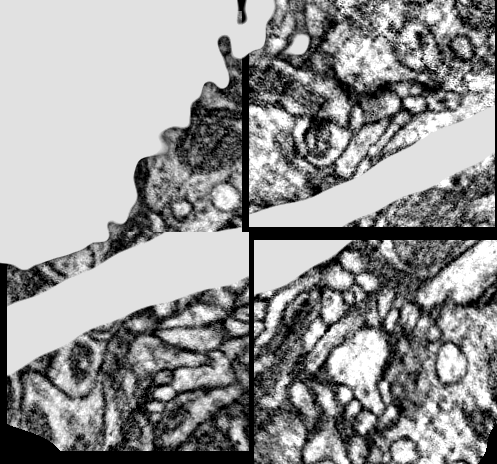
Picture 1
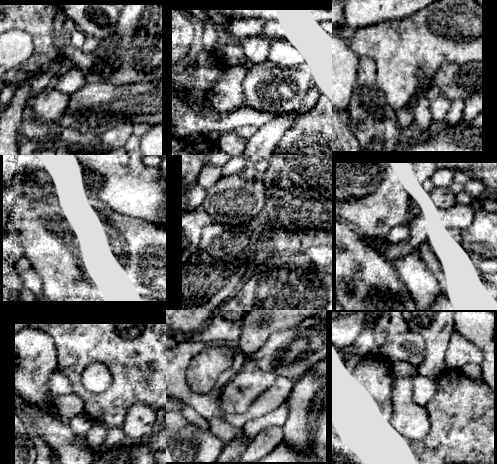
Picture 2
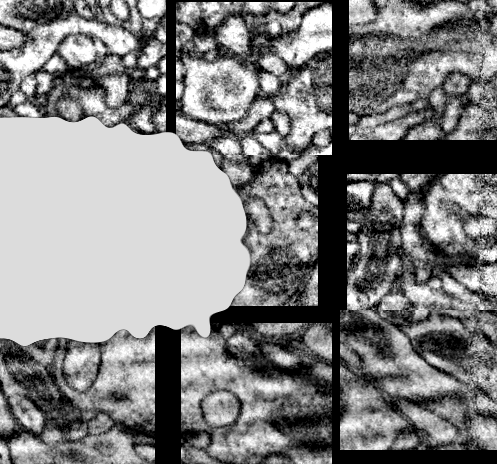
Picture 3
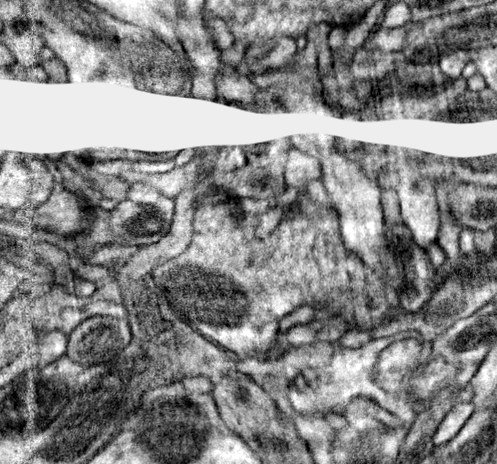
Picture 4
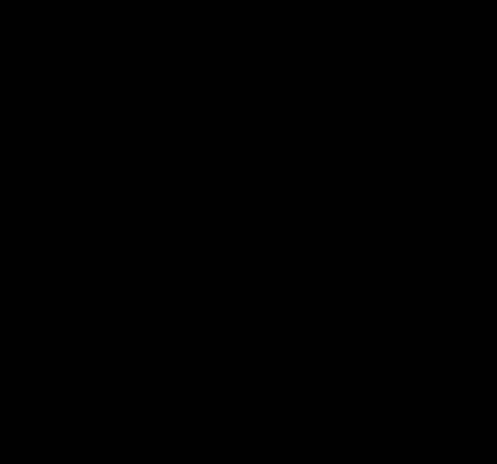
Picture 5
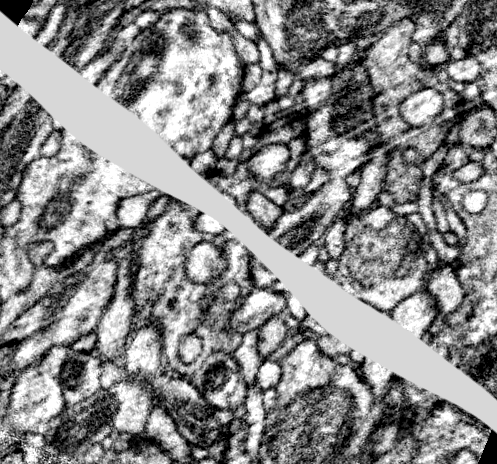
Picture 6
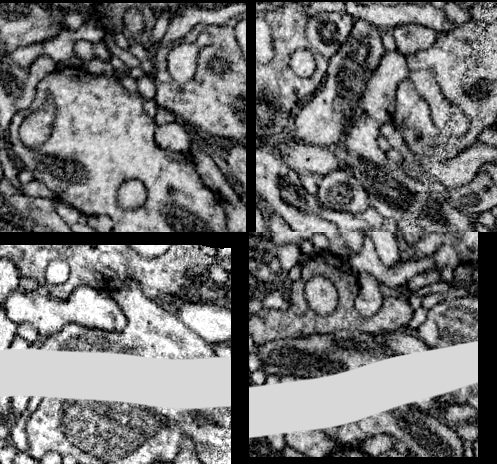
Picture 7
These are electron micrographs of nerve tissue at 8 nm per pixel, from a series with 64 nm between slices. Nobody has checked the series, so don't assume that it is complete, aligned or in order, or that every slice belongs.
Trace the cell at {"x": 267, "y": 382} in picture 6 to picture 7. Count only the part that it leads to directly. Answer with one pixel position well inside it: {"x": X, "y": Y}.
{"x": 51, "y": 461}

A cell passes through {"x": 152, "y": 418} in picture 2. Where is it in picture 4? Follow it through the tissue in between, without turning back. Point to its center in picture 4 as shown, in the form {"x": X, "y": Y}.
{"x": 285, "y": 52}

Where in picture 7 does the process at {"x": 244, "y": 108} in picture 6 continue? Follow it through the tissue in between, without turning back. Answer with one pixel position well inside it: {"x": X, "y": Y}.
{"x": 96, "y": 66}

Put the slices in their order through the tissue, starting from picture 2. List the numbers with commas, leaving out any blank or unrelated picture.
2, 4, 1, 3, 7, 6

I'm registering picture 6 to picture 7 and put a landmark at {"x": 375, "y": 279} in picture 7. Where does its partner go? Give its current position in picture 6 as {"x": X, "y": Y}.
{"x": 436, "y": 166}

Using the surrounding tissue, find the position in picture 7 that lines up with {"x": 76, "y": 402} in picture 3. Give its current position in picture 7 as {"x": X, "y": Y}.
{"x": 22, "y": 160}

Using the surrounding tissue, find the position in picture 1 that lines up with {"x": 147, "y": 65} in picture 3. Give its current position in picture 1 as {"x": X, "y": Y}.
{"x": 347, "y": 421}

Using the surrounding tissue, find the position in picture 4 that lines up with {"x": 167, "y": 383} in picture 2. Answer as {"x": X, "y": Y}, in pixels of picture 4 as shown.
{"x": 352, "y": 383}

